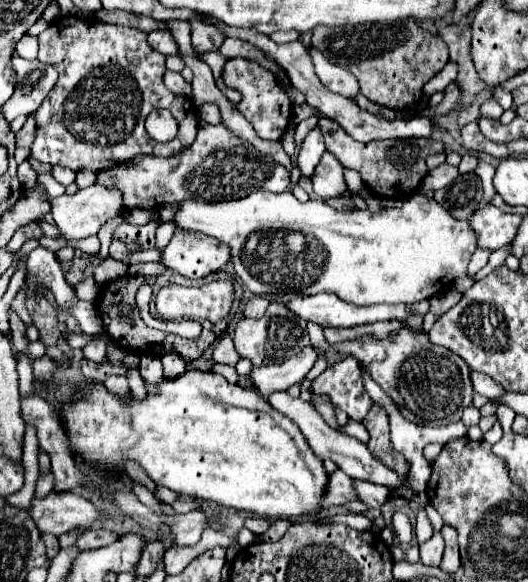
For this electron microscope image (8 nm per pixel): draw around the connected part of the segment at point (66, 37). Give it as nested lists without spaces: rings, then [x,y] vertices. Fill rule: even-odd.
[[[58,17],[44,33],[38,35],[40,53],[38,59],[50,63],[58,69],[60,77],[54,89],[46,95],[40,109],[34,113],[36,119],[36,139],[32,143],[32,157],[40,163],[62,165],[72,171],[92,169],[104,171],[112,169],[124,159],[132,159],[136,155],[158,155],[158,157],[174,157],[188,149],[198,133],[198,111],[192,99],[174,95],[164,85],[164,55],[156,53],[148,41],[146,33],[112,23],[98,23],[96,19],[80,19],[80,17]],[[154,109],[168,109],[178,121],[178,135],[170,143],[154,141],[144,129],[146,117]]]

